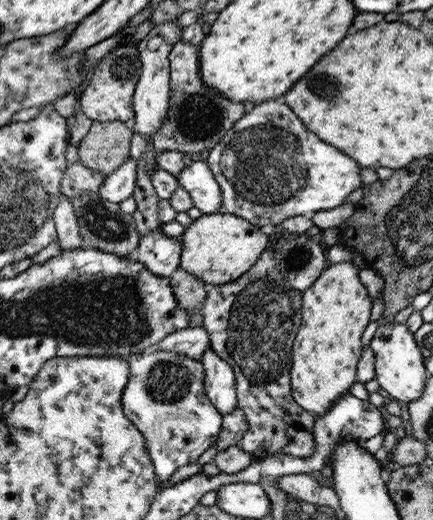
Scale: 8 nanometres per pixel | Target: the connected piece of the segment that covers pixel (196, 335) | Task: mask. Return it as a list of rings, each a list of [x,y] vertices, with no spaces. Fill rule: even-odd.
[[[189,327],[171,335],[165,335],[165,339],[151,346],[149,351],[169,350],[199,361],[209,345],[211,340],[205,328]]]

